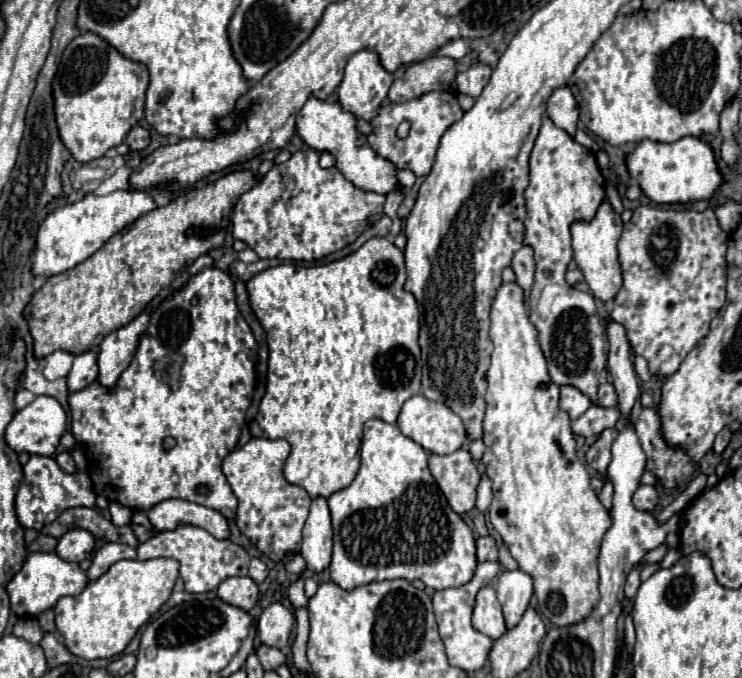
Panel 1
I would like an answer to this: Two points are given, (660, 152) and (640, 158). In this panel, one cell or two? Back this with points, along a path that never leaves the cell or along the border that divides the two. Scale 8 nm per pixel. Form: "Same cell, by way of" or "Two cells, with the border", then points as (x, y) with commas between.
Same cell, by way of (659, 159), (651, 152)

